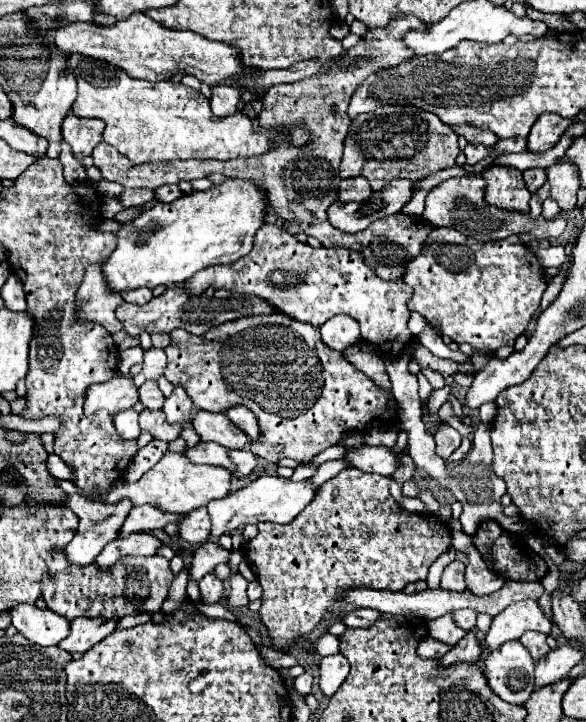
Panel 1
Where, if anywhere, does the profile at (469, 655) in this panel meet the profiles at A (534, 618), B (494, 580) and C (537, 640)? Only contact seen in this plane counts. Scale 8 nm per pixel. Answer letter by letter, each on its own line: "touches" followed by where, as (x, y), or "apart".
A: touches (481, 644)
B: apart
C: apart

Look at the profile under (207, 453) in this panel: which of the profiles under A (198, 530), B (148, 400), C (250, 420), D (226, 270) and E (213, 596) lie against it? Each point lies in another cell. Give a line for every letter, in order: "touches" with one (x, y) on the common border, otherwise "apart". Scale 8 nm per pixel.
A: apart
B: apart
C: apart
D: apart
E: apart

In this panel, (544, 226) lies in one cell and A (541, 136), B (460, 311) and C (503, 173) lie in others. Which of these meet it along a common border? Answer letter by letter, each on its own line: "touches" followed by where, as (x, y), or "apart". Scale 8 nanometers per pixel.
A: apart
B: touches (473, 237)
C: touches (494, 205)

